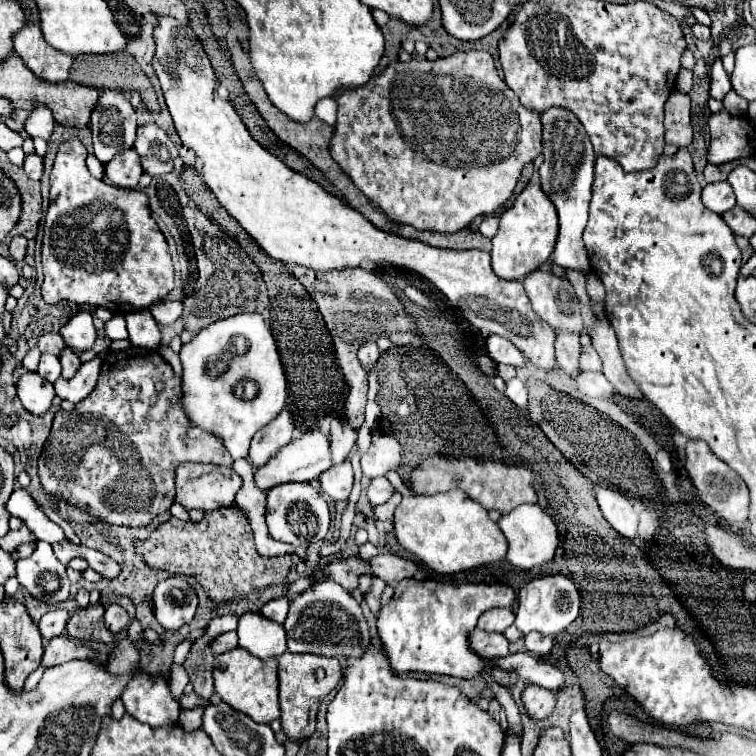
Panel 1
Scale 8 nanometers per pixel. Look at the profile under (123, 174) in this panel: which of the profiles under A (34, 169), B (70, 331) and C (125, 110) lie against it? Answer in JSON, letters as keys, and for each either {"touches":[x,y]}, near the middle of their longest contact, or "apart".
{"A":"apart","B":"apart","C":{"touches":[117,153]}}

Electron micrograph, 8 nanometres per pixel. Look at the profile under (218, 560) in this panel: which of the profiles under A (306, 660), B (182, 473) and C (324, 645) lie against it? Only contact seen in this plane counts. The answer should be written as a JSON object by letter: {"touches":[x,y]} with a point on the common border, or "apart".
{"A":"apart","B":{"touches":[219,507]},"C":"apart"}

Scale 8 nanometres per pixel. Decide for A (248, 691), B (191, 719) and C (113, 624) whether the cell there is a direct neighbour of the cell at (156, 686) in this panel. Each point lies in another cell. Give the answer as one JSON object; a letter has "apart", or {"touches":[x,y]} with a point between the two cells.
{"A":"apart","B":{"touches":[178,715]},"C":"apart"}

